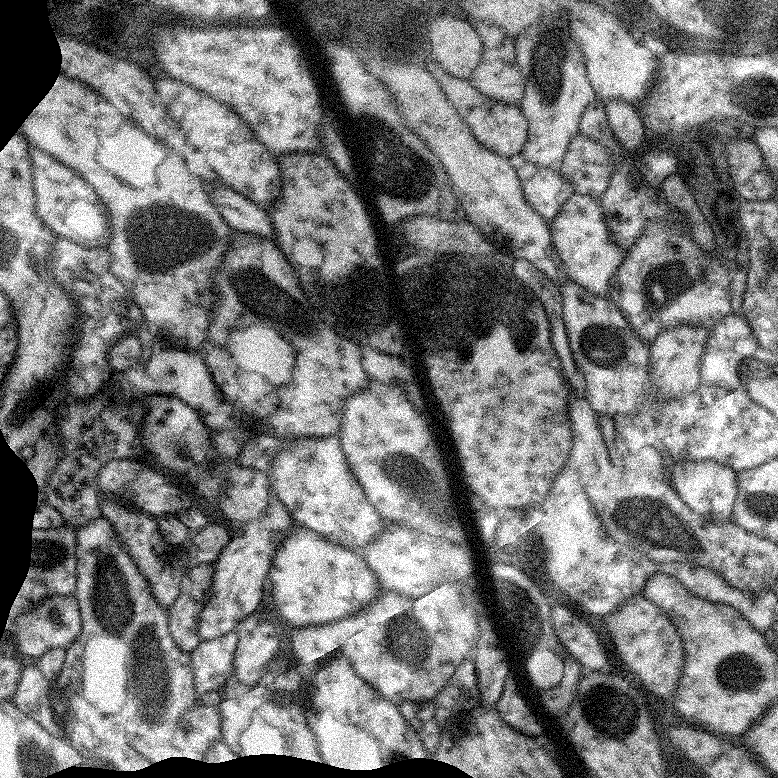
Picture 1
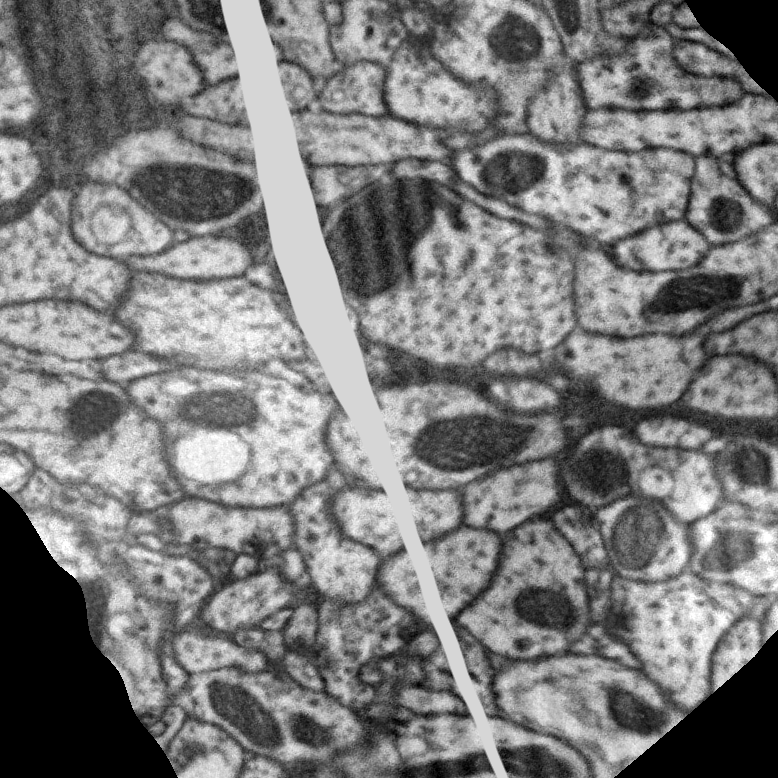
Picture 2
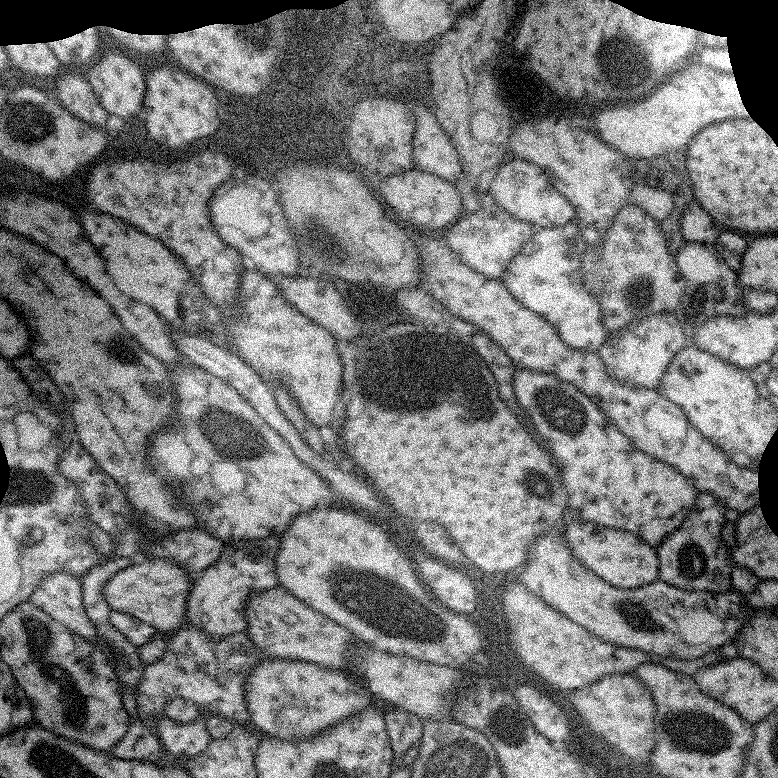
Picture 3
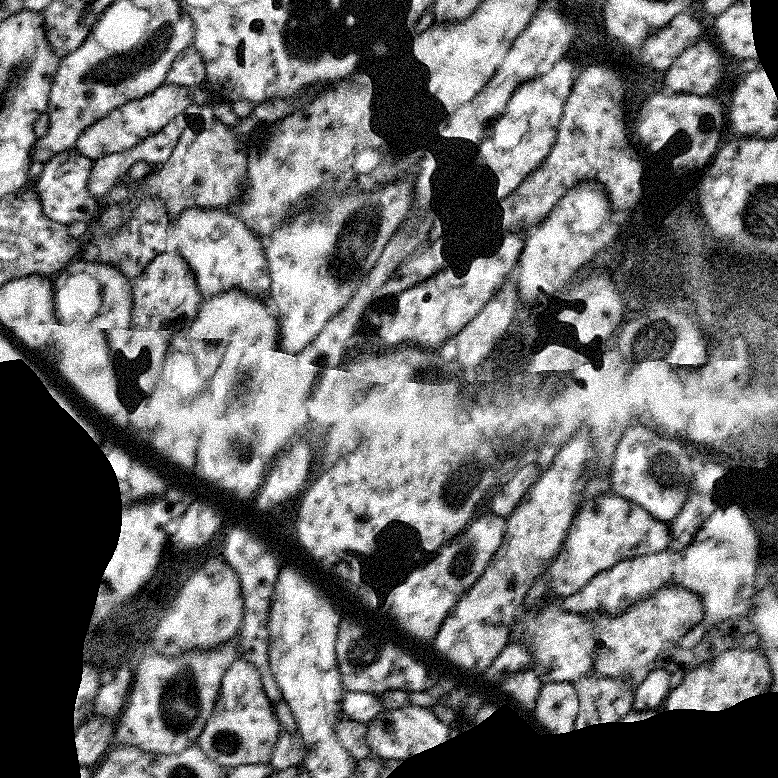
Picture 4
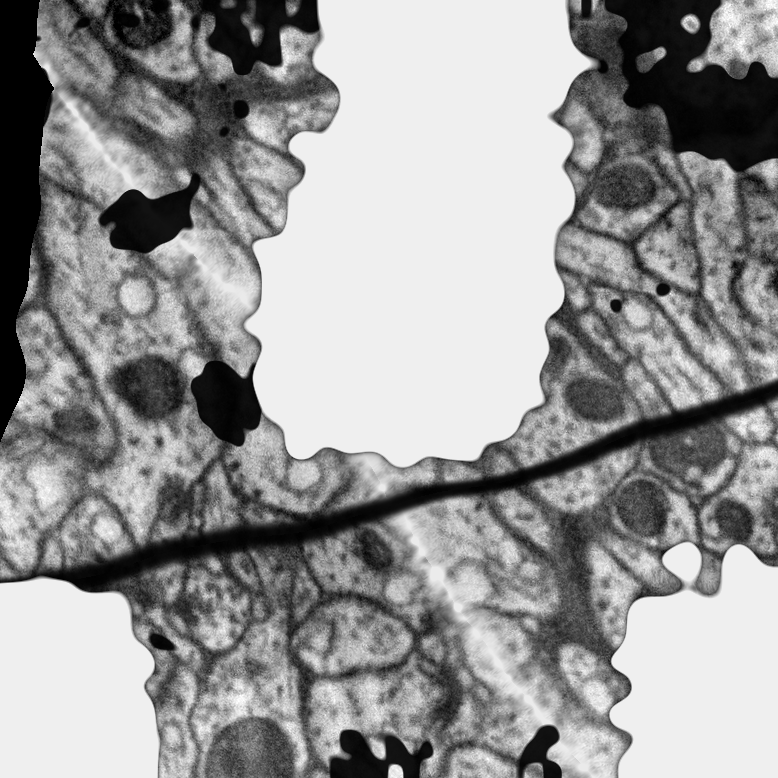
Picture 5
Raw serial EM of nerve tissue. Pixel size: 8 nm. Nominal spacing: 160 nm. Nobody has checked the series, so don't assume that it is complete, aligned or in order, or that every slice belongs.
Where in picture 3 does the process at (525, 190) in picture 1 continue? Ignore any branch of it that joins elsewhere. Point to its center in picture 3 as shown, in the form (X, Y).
(486, 240)

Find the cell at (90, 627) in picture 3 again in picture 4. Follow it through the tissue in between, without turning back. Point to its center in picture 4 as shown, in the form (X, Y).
(187, 71)

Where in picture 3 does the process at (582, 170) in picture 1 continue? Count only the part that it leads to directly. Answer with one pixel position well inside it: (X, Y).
(521, 189)

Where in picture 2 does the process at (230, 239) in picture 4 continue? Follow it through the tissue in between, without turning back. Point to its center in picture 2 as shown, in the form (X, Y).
(341, 568)

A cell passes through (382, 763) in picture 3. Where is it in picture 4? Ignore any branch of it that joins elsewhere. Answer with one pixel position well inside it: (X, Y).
(59, 342)

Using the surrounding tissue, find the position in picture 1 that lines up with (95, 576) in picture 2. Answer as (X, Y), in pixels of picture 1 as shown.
(83, 364)

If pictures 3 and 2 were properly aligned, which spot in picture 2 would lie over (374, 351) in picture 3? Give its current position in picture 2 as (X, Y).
(345, 239)

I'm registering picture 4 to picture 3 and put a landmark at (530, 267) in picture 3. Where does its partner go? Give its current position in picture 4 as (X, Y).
(618, 505)

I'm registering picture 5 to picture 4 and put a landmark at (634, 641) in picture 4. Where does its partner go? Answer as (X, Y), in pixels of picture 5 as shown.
(763, 247)

